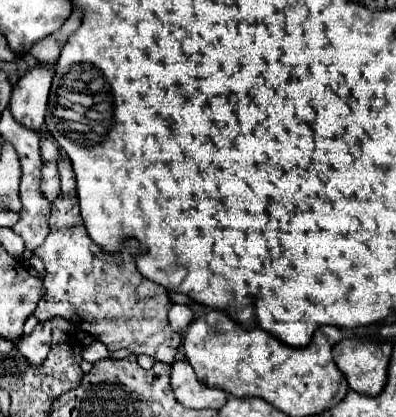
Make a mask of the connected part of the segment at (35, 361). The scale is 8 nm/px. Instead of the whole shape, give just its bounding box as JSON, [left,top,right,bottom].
[16,317,75,367]

